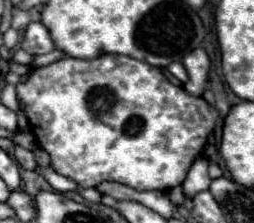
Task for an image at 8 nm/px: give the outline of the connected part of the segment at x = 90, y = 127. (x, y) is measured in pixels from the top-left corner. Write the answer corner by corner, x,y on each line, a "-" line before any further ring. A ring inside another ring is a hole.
101,54
93,60
81,60
81,58
67,56
67,58
61,58
53,64
49,64
49,66
35,68
25,82
17,84
17,96
19,96
21,104
25,106
25,116
29,118
29,124
33,126
33,134
35,134
39,146
43,150
47,150
47,154
51,156
53,170
59,172
61,176
71,178
79,188
95,188
105,180
121,182
121,184
127,184
135,190
169,190
173,186
179,186
185,180
191,164
199,158
199,154
205,146
205,140
209,138
209,134
215,128
215,122
211,116
211,106
203,98
195,98
195,96
187,94
187,90
181,84
173,84
171,80
167,80
159,68
155,68
147,62
135,60
131,56
121,56
121,54

